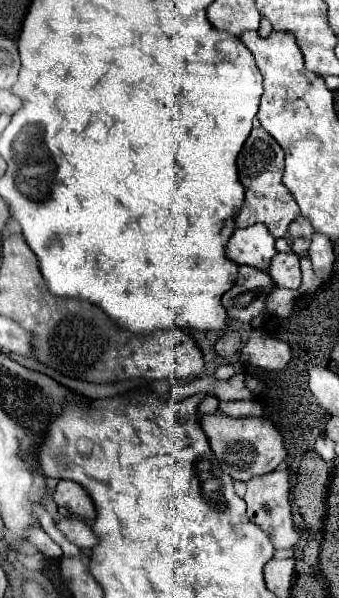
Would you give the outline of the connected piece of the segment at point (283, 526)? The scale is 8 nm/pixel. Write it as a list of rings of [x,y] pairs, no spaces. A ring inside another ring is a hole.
[[[276,469],[272,473],[250,479],[246,485],[248,489],[243,499],[247,504],[247,516],[270,535],[270,541],[274,543],[274,547],[282,549],[298,543],[300,533],[298,533],[298,527],[294,525],[292,505],[290,505],[290,473],[286,469]]]

